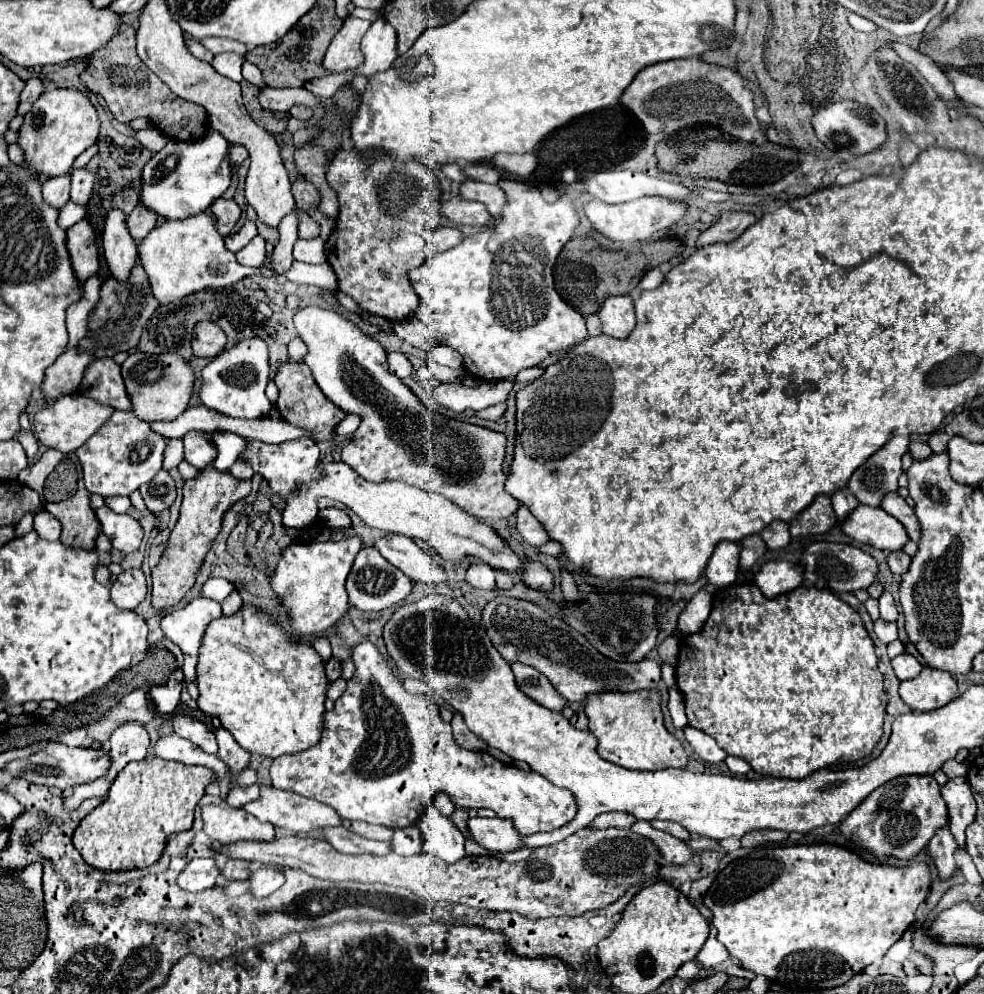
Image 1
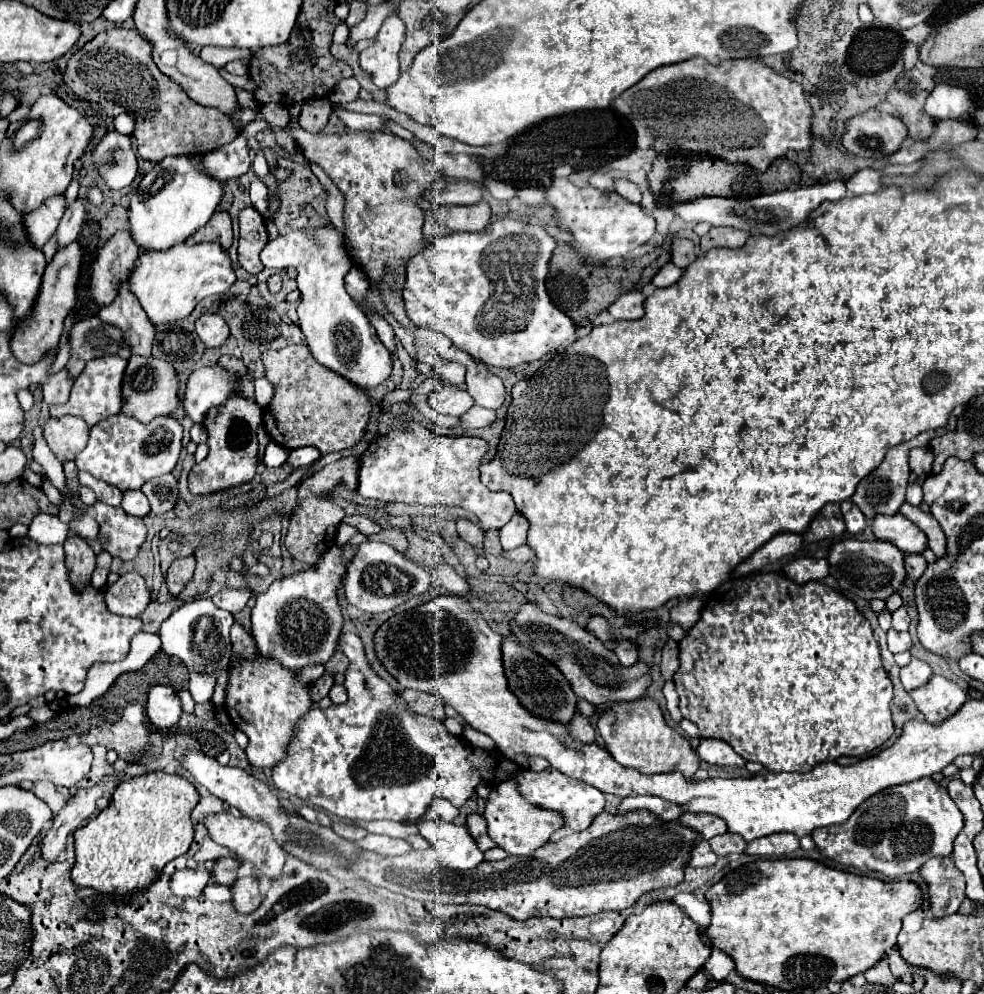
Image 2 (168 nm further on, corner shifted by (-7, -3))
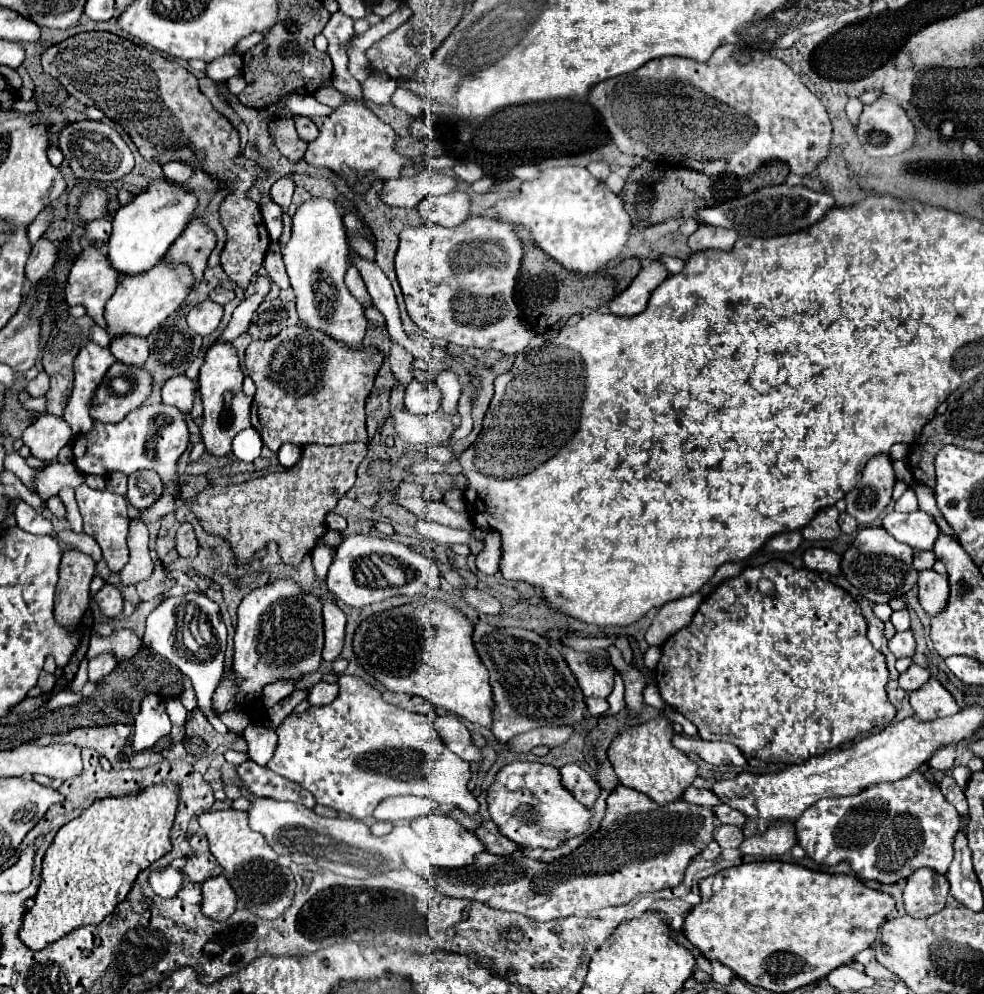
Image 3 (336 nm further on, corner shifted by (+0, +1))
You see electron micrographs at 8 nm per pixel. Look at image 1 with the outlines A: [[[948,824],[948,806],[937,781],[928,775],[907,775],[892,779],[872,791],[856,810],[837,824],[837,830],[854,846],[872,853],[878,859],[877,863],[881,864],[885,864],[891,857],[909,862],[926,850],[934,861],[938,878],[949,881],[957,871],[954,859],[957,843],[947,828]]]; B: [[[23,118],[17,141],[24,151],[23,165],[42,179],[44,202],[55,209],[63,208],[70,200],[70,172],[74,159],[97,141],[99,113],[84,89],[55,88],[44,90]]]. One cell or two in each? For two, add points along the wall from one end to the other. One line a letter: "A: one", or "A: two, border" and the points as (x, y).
A: two, border (946, 828), (940, 828), (929, 839), (925, 849)
B: two, border (69, 173), (59, 174), (42, 180)

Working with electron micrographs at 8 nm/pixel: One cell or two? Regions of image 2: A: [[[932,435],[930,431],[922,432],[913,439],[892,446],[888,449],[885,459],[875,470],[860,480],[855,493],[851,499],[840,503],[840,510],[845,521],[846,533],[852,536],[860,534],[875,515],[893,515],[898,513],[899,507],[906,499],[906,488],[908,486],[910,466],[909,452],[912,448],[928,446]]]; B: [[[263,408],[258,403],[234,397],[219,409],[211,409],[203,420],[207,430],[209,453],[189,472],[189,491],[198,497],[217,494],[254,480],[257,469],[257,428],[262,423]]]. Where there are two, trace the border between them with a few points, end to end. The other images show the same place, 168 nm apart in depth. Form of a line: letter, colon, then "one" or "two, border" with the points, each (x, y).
A: two, border (849, 499), (862, 511), (869, 521)
B: one

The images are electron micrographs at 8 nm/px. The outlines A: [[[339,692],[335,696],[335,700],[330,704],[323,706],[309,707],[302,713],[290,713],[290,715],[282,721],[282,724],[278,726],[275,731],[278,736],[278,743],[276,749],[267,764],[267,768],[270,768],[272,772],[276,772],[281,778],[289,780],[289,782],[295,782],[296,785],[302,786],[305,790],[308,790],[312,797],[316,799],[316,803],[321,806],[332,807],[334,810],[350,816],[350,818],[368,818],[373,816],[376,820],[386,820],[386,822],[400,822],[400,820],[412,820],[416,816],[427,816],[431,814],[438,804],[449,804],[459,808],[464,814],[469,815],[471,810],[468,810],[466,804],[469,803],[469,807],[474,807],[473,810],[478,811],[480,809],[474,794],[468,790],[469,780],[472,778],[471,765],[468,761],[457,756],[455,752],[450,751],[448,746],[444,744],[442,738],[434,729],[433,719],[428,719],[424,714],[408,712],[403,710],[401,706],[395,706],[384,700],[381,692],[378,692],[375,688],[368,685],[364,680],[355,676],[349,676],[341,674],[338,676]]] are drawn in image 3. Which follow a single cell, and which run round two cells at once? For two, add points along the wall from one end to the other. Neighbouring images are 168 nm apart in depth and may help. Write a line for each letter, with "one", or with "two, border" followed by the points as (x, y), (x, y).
A: two, border (437, 804), (426, 796), (393, 795), (386, 797), (373, 810), (372, 815)

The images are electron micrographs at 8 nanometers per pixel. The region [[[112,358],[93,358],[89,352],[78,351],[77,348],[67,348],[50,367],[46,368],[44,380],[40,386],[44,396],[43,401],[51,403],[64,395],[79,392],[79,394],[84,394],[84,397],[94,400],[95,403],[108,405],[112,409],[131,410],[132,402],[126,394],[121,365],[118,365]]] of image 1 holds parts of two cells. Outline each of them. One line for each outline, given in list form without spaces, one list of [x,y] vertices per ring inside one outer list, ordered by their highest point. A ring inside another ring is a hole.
[[[77,348],[64,350],[56,361],[46,368],[40,386],[43,401],[51,403],[64,395],[77,393],[84,370],[91,361],[93,356],[89,352],[78,351]]]
[[[93,358],[84,370],[77,392],[95,403],[108,405],[115,410],[129,411],[132,402],[126,394],[121,365],[112,358]]]

